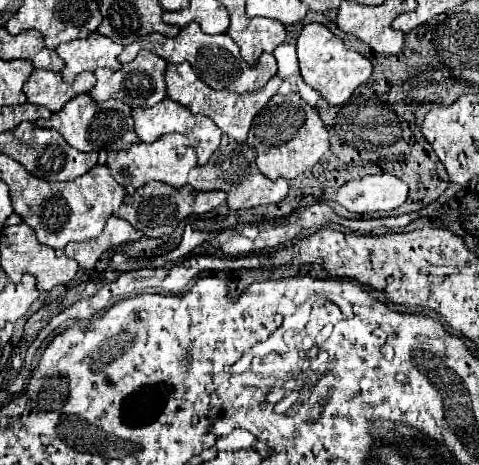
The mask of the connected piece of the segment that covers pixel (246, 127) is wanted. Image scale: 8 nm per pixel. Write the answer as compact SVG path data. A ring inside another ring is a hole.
M182 63L182 65L168 65L166 67L166 85L168 85L168 97L180 105L186 105L192 113L198 113L198 115L206 115L210 117L220 129L222 133L234 137L238 143L244 143L246 141L246 135L250 131L250 125L252 125L252 119L254 115L268 103L268 99L278 93L278 87L280 87L282 79L276 75L268 81L266 87L258 89L258 91L252 91L252 93L234 93L234 91L216 91L212 87L208 87L206 83L202 83L190 63Z

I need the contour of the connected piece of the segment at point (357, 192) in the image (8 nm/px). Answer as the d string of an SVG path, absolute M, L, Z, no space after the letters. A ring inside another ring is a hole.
M382 173L370 175L356 181L344 183L340 189L330 193L330 201L340 203L352 213L392 211L400 207L408 197L408 187L398 177Z

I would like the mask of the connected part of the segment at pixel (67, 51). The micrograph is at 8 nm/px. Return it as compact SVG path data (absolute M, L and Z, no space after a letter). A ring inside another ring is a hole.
M90 35L86 39L76 39L72 43L66 43L58 47L58 55L64 59L66 67L62 69L62 77L72 83L76 75L82 71L96 71L100 67L108 69L122 69L122 63L118 61L118 55L122 53L122 45L114 43L112 39L106 39L104 35Z

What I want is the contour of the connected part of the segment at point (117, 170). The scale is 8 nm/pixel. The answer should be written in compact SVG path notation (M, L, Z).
M164 135L156 143L138 143L136 147L130 147L130 151L110 151L106 165L110 167L112 177L128 191L134 193L138 187L142 187L148 181L162 181L168 183L176 189L186 185L188 171L196 167L196 155L194 149L190 147L188 139L184 135Z

